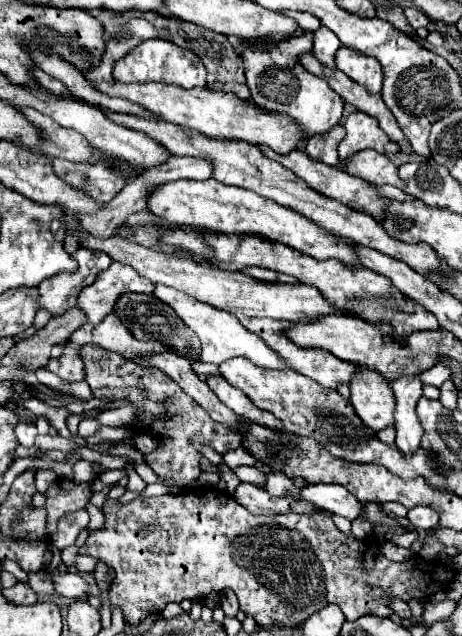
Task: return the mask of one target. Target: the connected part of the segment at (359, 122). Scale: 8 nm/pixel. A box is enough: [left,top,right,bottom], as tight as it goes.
[338,112,400,162]

